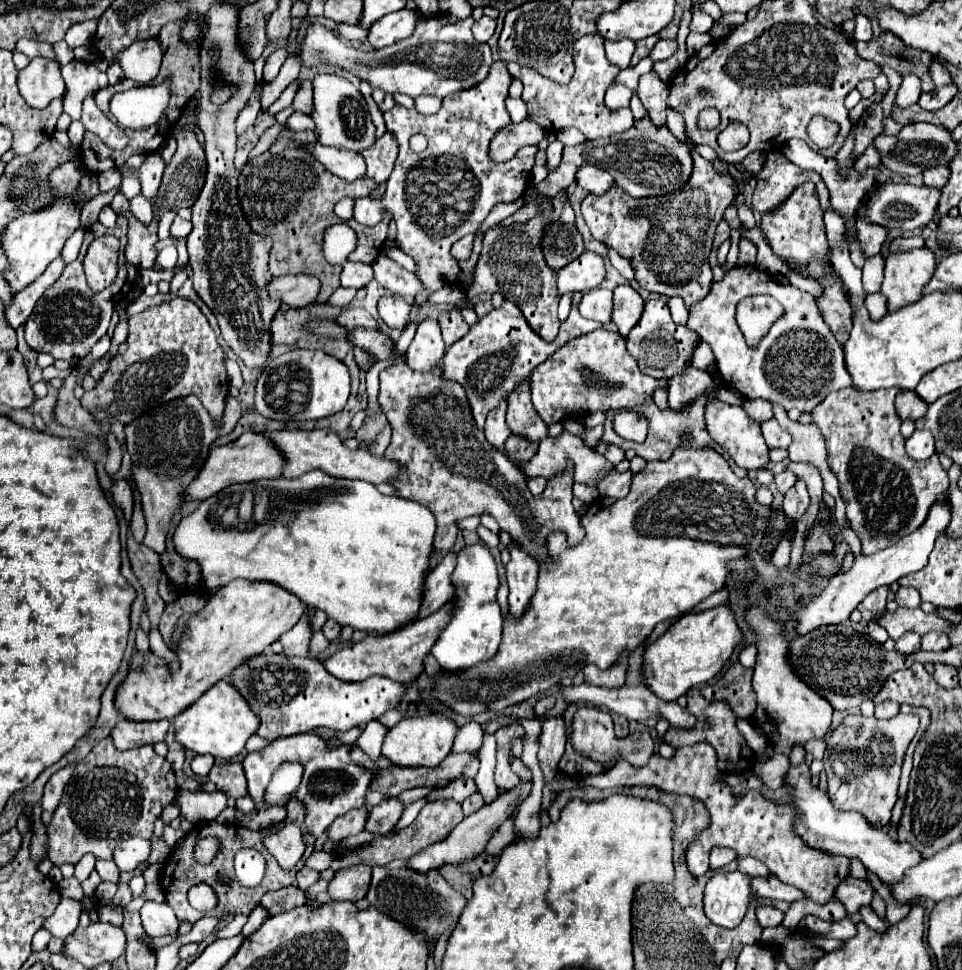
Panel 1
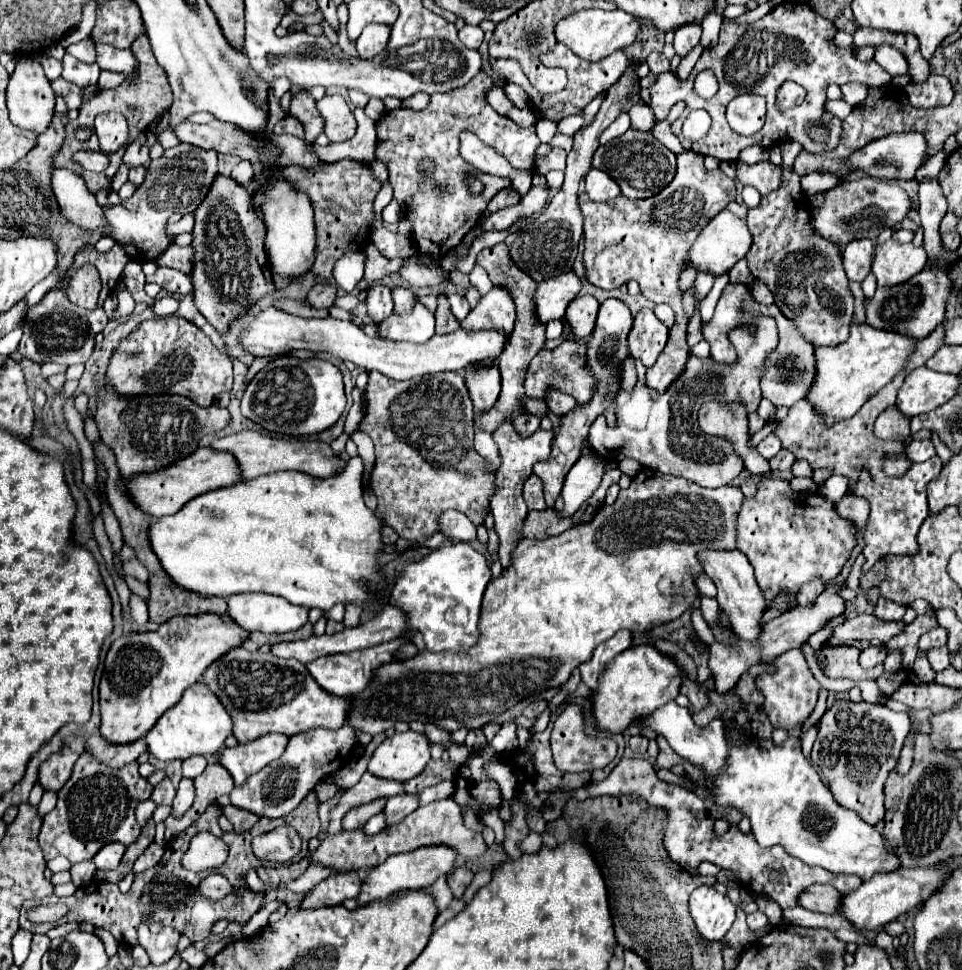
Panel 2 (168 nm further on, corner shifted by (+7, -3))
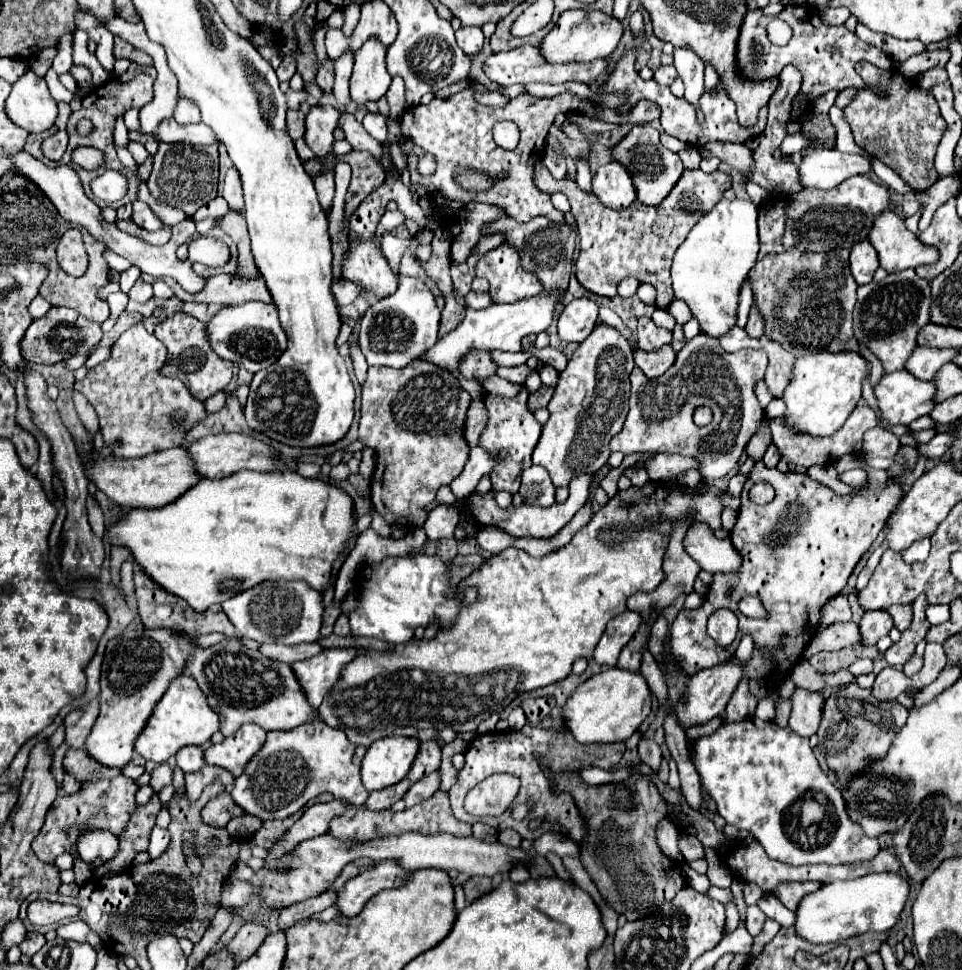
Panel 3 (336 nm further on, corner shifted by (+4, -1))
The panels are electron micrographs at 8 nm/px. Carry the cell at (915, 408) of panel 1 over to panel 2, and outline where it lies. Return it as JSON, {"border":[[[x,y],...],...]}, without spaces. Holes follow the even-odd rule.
{"border":[[[891,405],[887,407],[875,421],[875,435],[879,439],[907,439],[909,437],[909,423],[911,423],[911,417],[903,415],[897,405]]]}

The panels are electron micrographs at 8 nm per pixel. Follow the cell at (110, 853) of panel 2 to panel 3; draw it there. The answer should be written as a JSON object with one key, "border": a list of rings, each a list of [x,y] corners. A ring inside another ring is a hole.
{"border":[[[86,829],[78,837],[78,853],[86,863],[94,859],[110,861],[118,853],[118,837],[106,829]]]}

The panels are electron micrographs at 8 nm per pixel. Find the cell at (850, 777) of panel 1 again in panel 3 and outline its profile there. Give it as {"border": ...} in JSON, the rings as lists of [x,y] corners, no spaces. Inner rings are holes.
{"border":[[[848,683],[826,699],[824,719],[818,729],[818,749],[826,757],[828,765],[836,771],[838,785],[846,783],[850,775],[856,775],[870,759],[886,755],[896,731],[906,723],[908,709],[898,701],[878,701],[870,689],[862,689],[858,683]]]}

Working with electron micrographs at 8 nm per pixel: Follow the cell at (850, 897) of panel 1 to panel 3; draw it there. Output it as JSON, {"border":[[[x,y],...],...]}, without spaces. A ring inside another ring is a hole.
{"border":[[[780,883],[776,889],[774,889],[774,897],[778,897],[778,901],[792,909],[798,907],[802,895],[808,895],[810,891],[816,891],[820,887],[820,883]]]}

